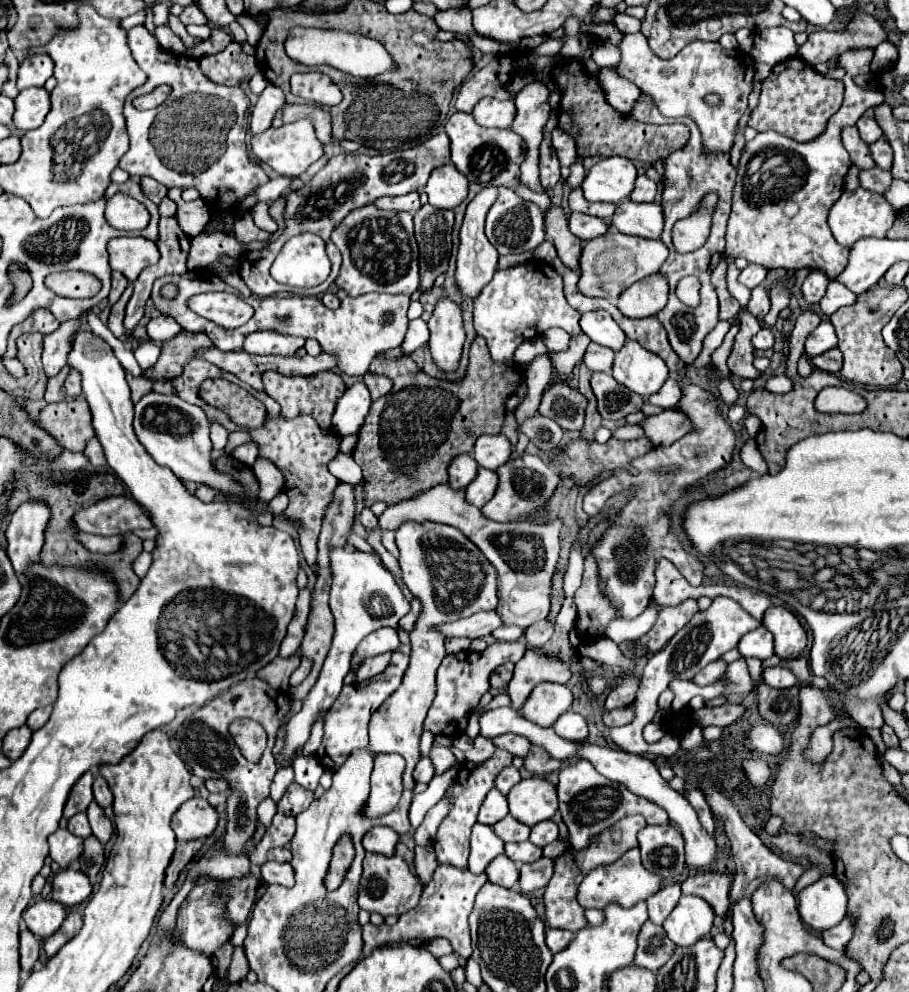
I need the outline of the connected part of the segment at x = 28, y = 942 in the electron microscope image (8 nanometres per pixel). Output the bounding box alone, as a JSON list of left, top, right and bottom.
[21,930,39,970]

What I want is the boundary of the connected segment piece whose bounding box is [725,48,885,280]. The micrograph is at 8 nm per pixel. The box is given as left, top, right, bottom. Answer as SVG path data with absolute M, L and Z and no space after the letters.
M873 48L849 50L839 56L847 74L843 106L829 118L829 126L821 138L813 142L793 142L777 132L759 132L743 148L737 184L733 188L733 210L727 224L725 258L729 262L745 258L765 268L809 268L823 270L831 280L845 268L849 250L839 246L827 226L827 214L843 192L843 178L851 166L849 154L841 142L841 126L853 126L867 108L881 104L885 98L879 90L861 90L853 84L855 74L869 72Z

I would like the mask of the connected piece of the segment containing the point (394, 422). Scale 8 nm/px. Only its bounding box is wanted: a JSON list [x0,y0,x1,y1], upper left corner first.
[353,336,523,506]

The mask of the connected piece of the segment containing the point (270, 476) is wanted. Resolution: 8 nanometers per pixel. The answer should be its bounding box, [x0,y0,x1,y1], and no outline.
[253,458,285,502]

